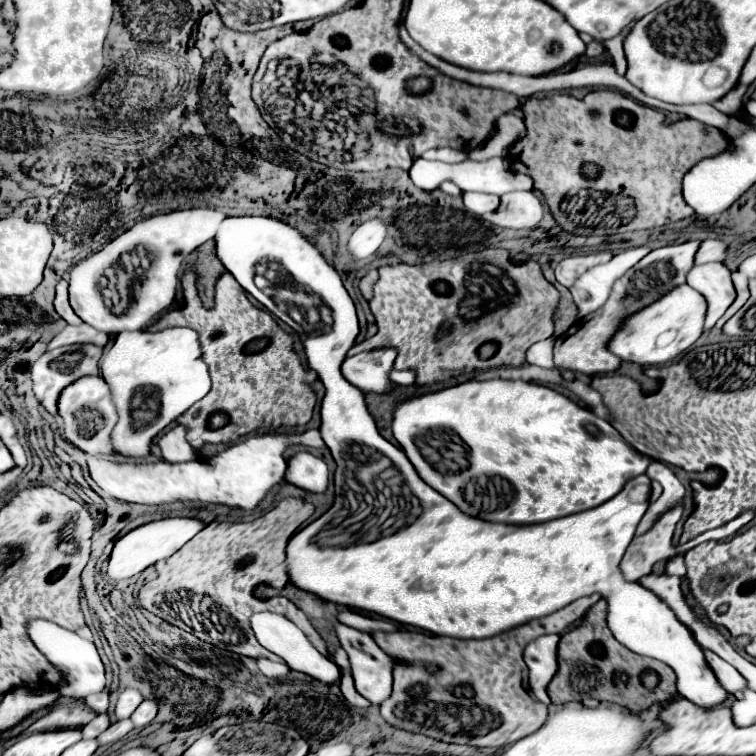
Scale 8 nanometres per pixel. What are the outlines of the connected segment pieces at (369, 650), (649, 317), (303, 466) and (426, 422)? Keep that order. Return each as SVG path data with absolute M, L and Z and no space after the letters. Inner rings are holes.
M338 623L336 625L336 633L338 633L338 639L340 639L340 645L342 649L348 653L348 659L350 659L350 667L352 667L352 677L354 677L354 687L356 691L368 699L370 703L374 705L380 705L380 701L384 701L390 693L390 687L392 687L392 669L394 669L394 659L390 655L386 655L374 641L368 633L362 633L358 629L352 629L348 625L342 625Z
M680 285L664 299L656 301L648 309L630 317L618 331L616 339L610 341L612 353L616 353L624 361L634 361L644 367L648 365L666 365L668 361L676 359L684 353L704 331L704 315L706 315L706 301L704 295L692 289L690 285Z
M302 451L288 461L284 479L300 489L322 493L328 487L328 467L320 457Z
M470 379L466 383L458 383L458 385L452 385L452 387L434 391L434 393L404 399L392 409L392 433L394 433L396 441L402 445L406 457L410 459L410 463L416 467L418 475L432 489L436 489L446 499L450 499L462 513L466 513L470 517L476 517L476 519L494 521L494 523L510 523L510 525L544 523L544 521L552 521L552 519L558 519L558 517L566 517L566 515L572 515L572 513L580 513L580 511L598 507L604 501L612 499L616 493L620 493L628 479L632 479L636 475L642 475L646 471L648 463L650 463L650 457L646 457L640 451L632 449L608 421L596 417L592 411L586 411L586 409L578 407L574 401L570 401L568 397L564 397L562 393L558 393L558 391L546 387L546 385L526 383L526 381L504 381L504 379L476 381L476 379Z

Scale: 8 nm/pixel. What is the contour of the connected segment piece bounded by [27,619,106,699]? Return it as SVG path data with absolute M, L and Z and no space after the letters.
M34 619L28 623L28 635L32 642L38 647L40 652L52 661L64 675L66 687L58 687L64 697L76 697L82 699L90 693L104 691L106 679L104 679L104 665L100 661L100 655L94 647L94 643L78 637L76 633L68 631L50 621L44 619Z

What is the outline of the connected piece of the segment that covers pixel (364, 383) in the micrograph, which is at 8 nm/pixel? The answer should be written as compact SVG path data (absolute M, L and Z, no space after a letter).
M382 347L366 353L358 353L354 357L346 357L342 363L342 375L364 393L388 395L392 393L390 371L394 369L396 349Z

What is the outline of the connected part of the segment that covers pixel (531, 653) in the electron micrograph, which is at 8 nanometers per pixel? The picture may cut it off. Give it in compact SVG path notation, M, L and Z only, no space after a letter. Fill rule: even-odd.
M542 635L524 647L524 663L528 667L530 691L544 705L550 705L546 687L558 669L556 661L558 639L560 639L558 635Z

